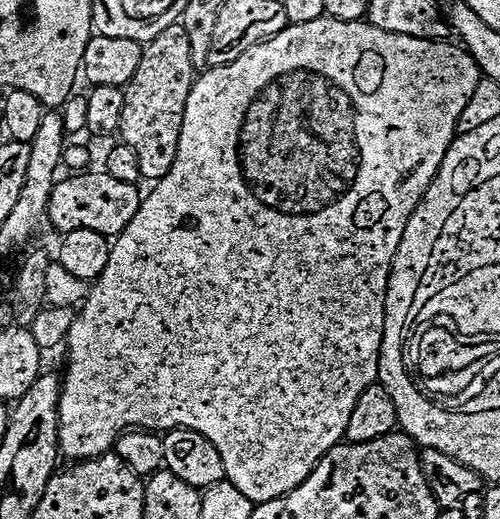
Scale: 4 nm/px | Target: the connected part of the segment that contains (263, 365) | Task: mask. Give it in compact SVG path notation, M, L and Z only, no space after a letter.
M321 17L305 23L289 23L278 34L246 49L242 57L230 61L221 67L208 67L203 73L195 76L190 97L186 101L186 109L182 117L182 129L178 137L178 153L174 157L174 165L161 177L151 184L152 192L145 194L140 201L138 213L130 217L128 224L121 229L119 235L111 240L108 248L106 269L89 286L87 295L79 304L74 325L70 325L70 333L66 340L68 347L68 364L62 370L60 384L60 400L58 401L58 451L68 461L93 459L95 455L109 454L116 446L116 438L125 431L143 429L153 433L172 431L176 427L194 429L218 449L218 457L222 457L225 480L233 483L238 491L245 494L251 503L265 503L274 497L282 497L290 489L294 489L316 467L317 461L332 447L344 439L344 430L350 421L350 413L354 413L354 405L358 397L367 387L377 382L378 357L384 336L384 306L386 305L386 289L392 268L392 258L398 249L398 241L402 241L402 229L406 229L406 221L414 213L418 201L426 193L430 181L436 176L436 170L448 147L452 144L457 134L456 122L460 114L468 107L476 86L482 83L480 70L472 56L464 50L463 46L452 41L437 41L435 39L419 39L402 33L390 33L386 29L378 29L373 23L355 19L354 21L338 21Z

